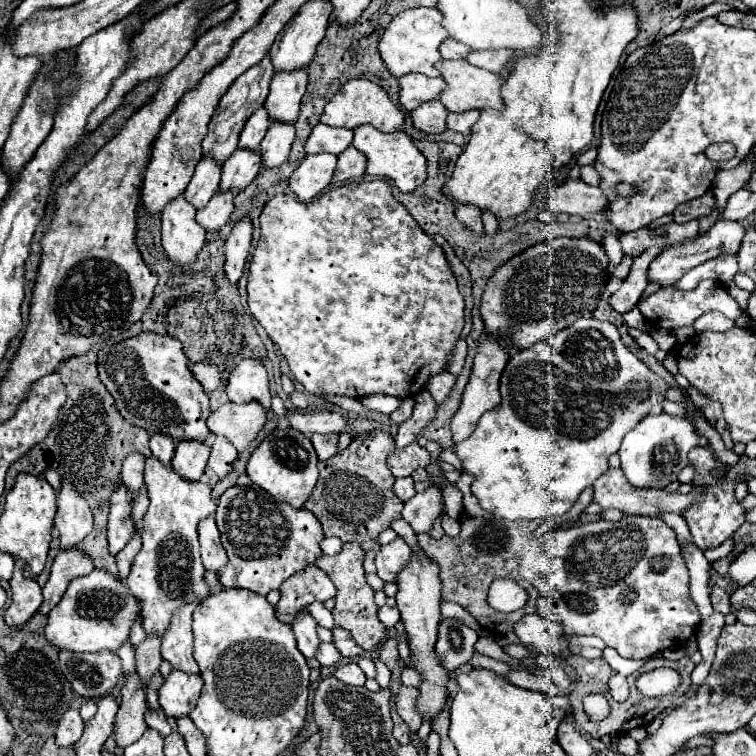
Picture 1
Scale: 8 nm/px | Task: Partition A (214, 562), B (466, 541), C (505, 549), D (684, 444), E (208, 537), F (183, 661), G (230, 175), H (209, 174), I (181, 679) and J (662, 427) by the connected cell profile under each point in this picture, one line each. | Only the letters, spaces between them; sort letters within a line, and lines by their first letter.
A E
B C
D J
F
G
H
I

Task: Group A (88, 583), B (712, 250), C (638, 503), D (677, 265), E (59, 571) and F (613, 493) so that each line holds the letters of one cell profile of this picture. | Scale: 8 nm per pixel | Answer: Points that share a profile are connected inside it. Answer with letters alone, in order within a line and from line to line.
A
B D
C F
E

